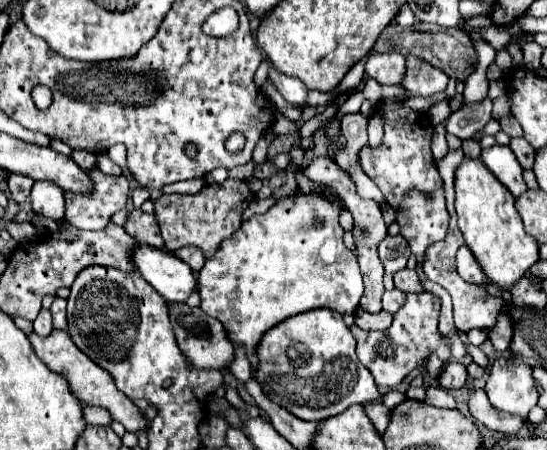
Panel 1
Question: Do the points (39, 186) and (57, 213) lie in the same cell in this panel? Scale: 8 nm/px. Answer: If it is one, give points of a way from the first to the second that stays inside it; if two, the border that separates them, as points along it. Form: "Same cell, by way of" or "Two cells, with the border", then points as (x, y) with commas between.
Same cell, by way of (47, 202)

